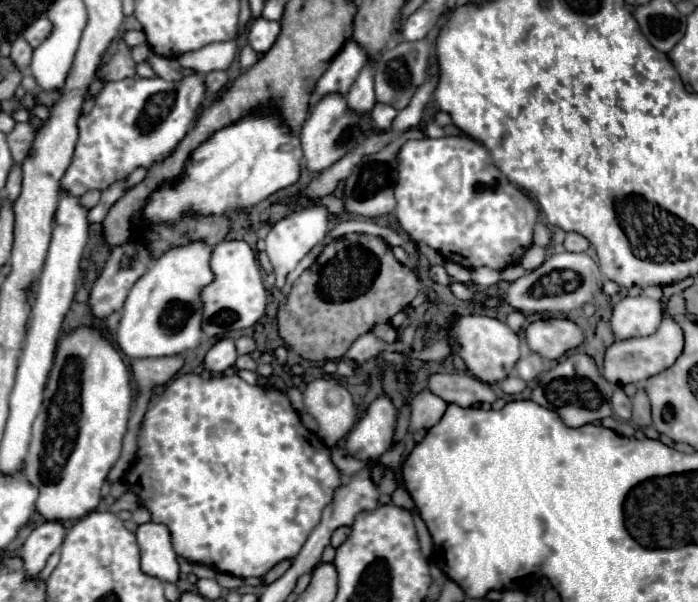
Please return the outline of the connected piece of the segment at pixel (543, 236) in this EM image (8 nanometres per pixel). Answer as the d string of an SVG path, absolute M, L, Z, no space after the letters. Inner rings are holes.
M538 223L536 229L534 229L534 245L540 245L540 247L550 245L550 231L544 223Z

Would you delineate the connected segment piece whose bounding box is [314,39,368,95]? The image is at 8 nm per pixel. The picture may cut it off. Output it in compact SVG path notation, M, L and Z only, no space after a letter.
M348 39L344 49L332 59L330 69L316 83L316 95L324 93L348 93L352 83L356 81L364 61L368 61L368 53L360 43Z

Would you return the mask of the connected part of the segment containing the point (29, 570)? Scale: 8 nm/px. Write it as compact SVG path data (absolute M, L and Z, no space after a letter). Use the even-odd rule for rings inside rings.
M44 521L30 533L20 551L24 559L24 571L28 577L44 569L48 557L62 545L64 535L66 527L60 521Z

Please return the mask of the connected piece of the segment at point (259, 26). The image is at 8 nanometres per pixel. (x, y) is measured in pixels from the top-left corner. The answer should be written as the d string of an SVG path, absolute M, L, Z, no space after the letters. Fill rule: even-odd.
M254 17L248 25L248 45L256 53L266 53L280 35L280 23L268 21L264 17Z

